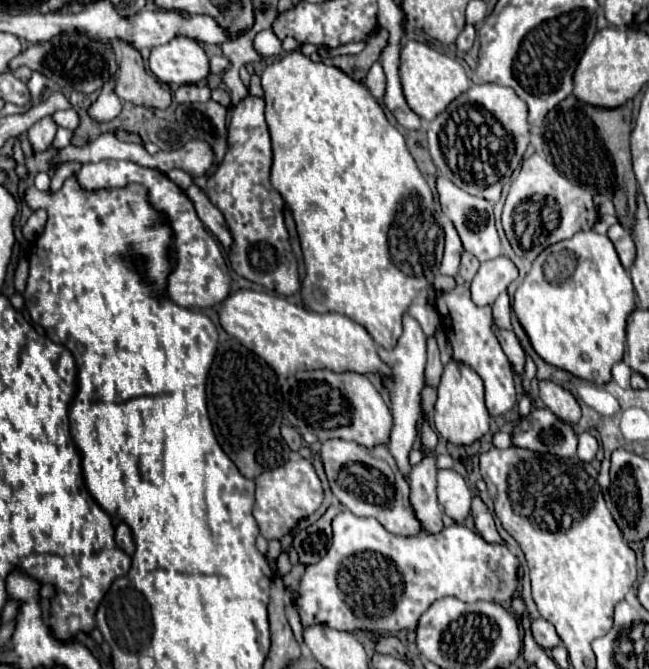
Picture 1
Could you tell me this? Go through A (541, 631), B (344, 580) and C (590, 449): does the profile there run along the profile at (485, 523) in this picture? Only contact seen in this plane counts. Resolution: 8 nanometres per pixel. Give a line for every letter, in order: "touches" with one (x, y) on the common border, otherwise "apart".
A: apart
B: touches (486, 541)
C: apart

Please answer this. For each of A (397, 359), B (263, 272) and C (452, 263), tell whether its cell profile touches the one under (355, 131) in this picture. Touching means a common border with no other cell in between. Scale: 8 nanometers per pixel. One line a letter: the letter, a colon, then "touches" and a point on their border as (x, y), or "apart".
A: touches (398, 337)
B: touches (272, 155)
C: touches (444, 245)

